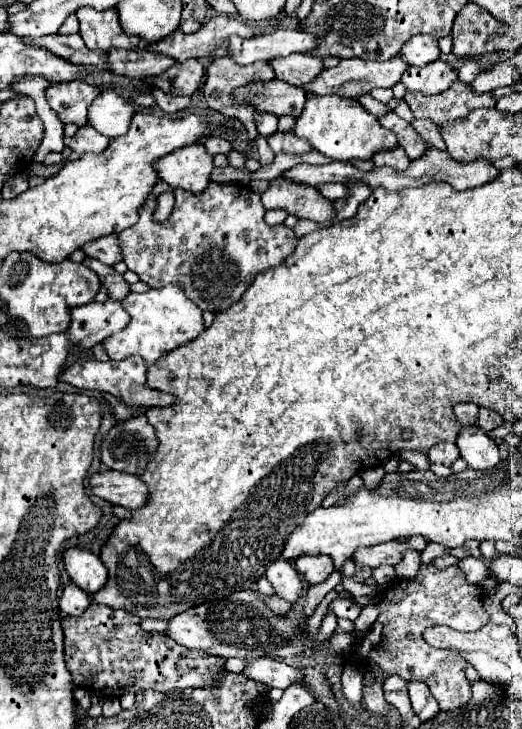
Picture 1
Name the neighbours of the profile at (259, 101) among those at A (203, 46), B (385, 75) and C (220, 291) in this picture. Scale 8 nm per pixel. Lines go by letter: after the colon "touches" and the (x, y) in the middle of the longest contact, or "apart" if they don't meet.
A: apart
B: touches (305, 91)
C: apart

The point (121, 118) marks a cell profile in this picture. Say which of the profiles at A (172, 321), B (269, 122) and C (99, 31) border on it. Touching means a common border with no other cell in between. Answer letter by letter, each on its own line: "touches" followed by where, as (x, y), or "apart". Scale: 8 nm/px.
A: apart
B: apart
C: apart

